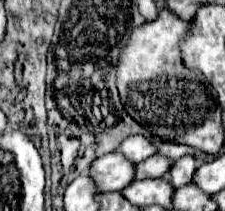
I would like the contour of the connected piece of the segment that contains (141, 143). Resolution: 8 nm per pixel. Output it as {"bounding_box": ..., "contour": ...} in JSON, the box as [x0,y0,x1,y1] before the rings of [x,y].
{"bounding_box":[119,135,157,163],"contour":[[[133,135],[133,137],[127,137],[121,143],[119,151],[125,157],[129,157],[133,163],[141,163],[143,159],[155,155],[157,153],[157,147],[153,145],[153,141],[149,137],[145,137],[145,135]]]}

